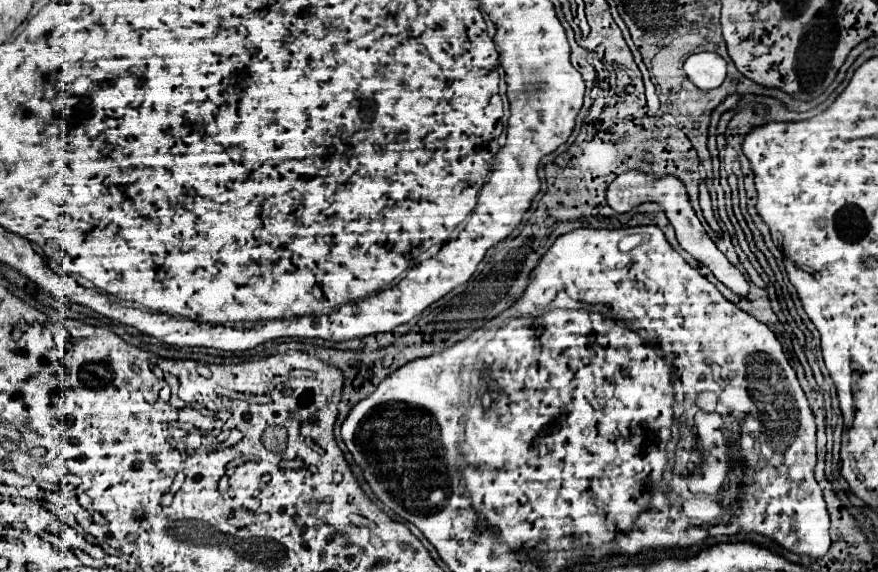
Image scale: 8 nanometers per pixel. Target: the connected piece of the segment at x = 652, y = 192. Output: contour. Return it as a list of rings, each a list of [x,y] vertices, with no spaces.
[[[627,170],[623,174],[619,174],[607,188],[607,204],[615,210],[615,212],[629,212],[631,208],[643,204],[643,202],[655,202],[663,208],[665,216],[669,218],[671,226],[675,228],[677,232],[677,240],[681,244],[681,248],[685,252],[689,252],[695,260],[699,260],[703,266],[707,266],[715,278],[719,282],[723,282],[727,288],[731,288],[735,294],[739,296],[747,296],[749,292],[749,282],[745,280],[745,276],[733,266],[729,264],[729,260],[725,258],[725,254],[715,246],[715,242],[707,236],[705,228],[701,226],[691,202],[689,202],[689,196],[687,196],[687,190],[685,190],[685,184],[677,178],[677,176],[653,176],[649,172],[641,172],[641,170]]]

